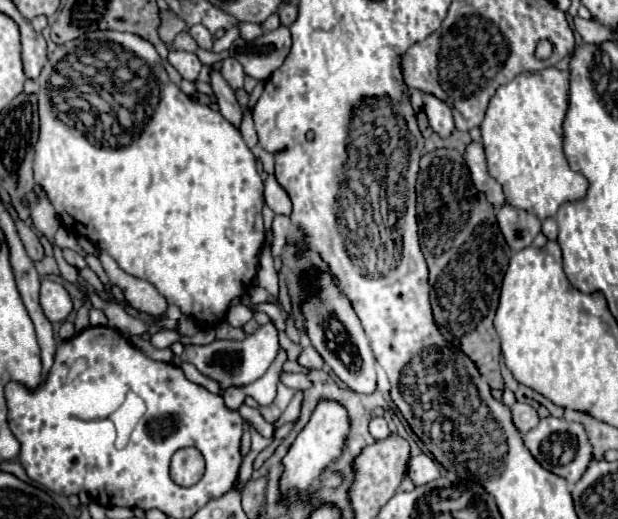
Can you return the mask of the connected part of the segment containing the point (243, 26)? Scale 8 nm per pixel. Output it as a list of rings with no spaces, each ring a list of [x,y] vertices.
[[[239,23],[239,35],[245,39],[245,41],[251,41],[255,37],[259,37],[263,33],[261,25],[255,25],[255,23]]]

